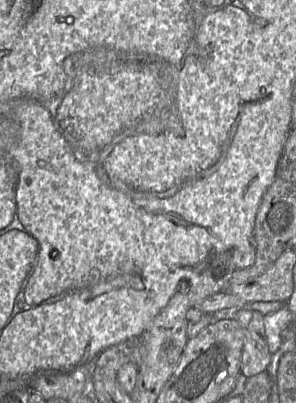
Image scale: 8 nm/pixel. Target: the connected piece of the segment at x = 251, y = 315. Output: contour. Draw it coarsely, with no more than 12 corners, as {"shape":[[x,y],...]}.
{"shape":[[240,309],[234,319],[244,333],[241,373],[265,371],[272,354],[264,315]]}

